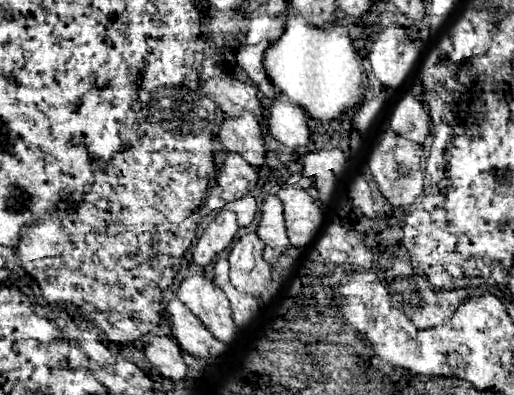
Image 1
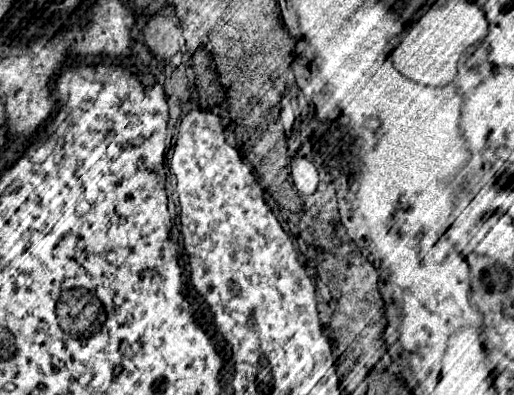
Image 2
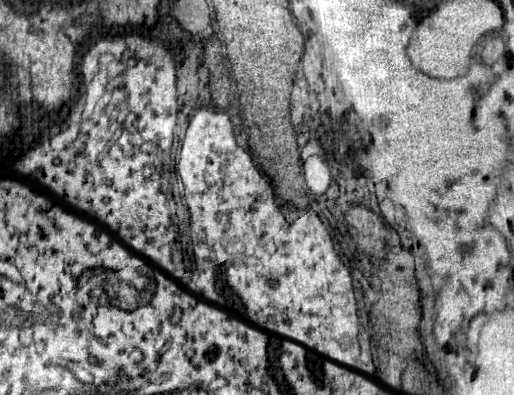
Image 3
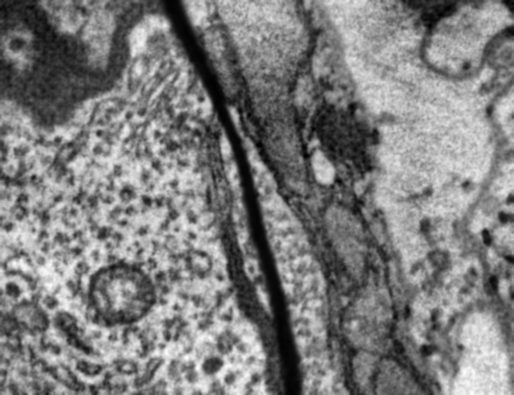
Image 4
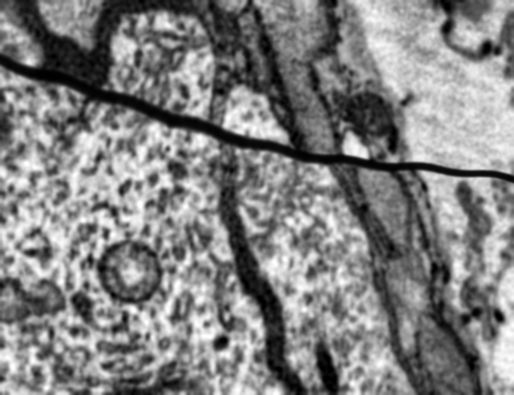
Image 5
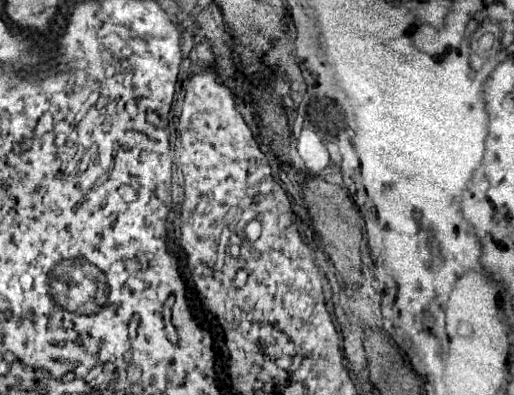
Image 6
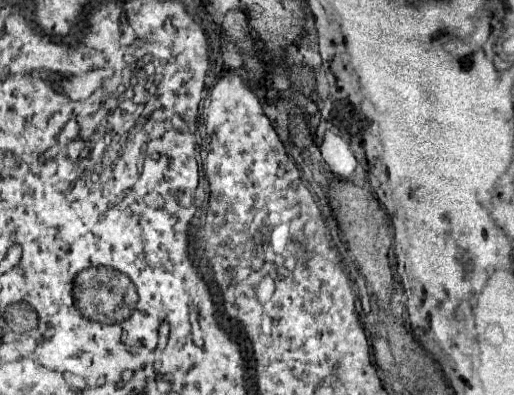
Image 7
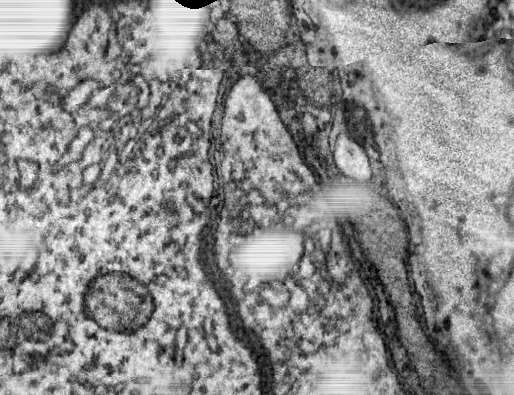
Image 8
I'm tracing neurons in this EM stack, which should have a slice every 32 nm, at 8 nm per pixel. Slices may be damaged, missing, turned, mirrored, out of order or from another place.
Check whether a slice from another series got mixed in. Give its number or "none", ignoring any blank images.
1

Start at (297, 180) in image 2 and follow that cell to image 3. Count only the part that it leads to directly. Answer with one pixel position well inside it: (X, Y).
(317, 178)

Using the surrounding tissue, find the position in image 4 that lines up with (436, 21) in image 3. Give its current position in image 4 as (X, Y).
(449, 23)

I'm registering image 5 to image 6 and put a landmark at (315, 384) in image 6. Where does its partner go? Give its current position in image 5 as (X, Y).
(366, 366)

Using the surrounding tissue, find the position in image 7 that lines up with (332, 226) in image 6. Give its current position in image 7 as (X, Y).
(359, 231)

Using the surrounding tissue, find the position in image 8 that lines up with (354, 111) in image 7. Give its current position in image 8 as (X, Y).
(367, 117)

